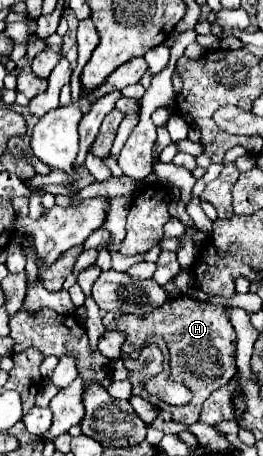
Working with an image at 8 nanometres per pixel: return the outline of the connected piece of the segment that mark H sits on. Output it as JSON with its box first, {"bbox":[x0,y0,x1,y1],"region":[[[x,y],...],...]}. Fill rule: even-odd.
{"bbox":[114,294,236,424],"region":[[[186,294],[178,298],[170,298],[166,304],[158,308],[158,312],[152,312],[152,316],[147,318],[136,318],[133,314],[121,315],[114,320],[116,330],[126,334],[126,342],[122,346],[122,362],[128,370],[132,370],[132,358],[126,352],[132,352],[132,344],[144,344],[150,336],[162,336],[168,344],[170,350],[170,380],[180,382],[192,390],[192,400],[186,406],[170,406],[154,396],[150,396],[144,388],[140,388],[138,382],[134,382],[134,394],[142,396],[144,400],[152,402],[160,410],[168,410],[172,415],[172,420],[186,424],[194,424],[198,420],[202,402],[218,388],[228,384],[232,376],[236,374],[236,330],[232,328],[228,316],[224,314],[222,306],[214,306],[208,302],[194,300]]]}

